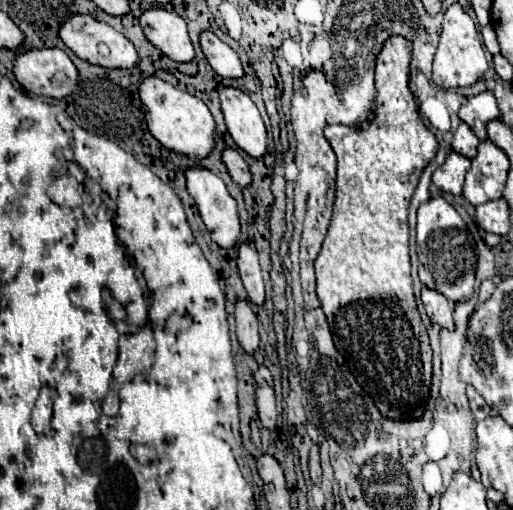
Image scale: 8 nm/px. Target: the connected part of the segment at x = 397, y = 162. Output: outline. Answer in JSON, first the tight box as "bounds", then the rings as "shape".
{"bounds":[314,36,438,420],"shape":[[[392,36],[386,40],[384,50],[376,58],[376,118],[366,130],[342,124],[324,130],[338,156],[338,178],[332,222],[314,262],[318,300],[330,324],[334,346],[344,356],[358,384],[388,420],[420,420],[426,412],[432,384],[432,348],[412,292],[408,206],[422,170],[438,154],[438,140],[420,120],[416,100],[408,88],[410,54],[412,44],[406,38]]]}

